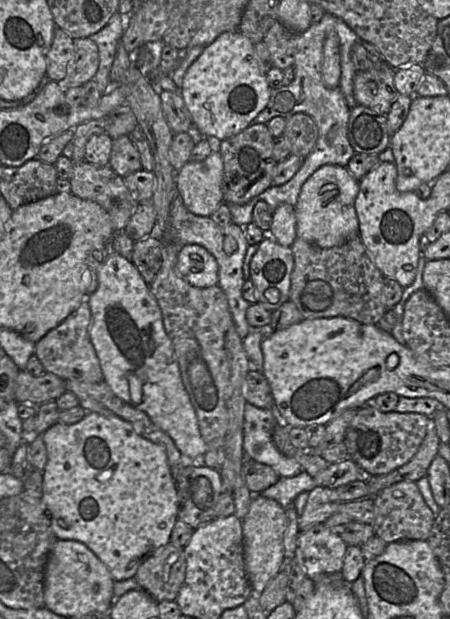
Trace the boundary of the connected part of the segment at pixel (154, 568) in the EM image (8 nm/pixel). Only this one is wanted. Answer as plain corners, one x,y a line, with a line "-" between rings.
170,542
144,561
133,576
156,601
176,601
186,577
184,547

